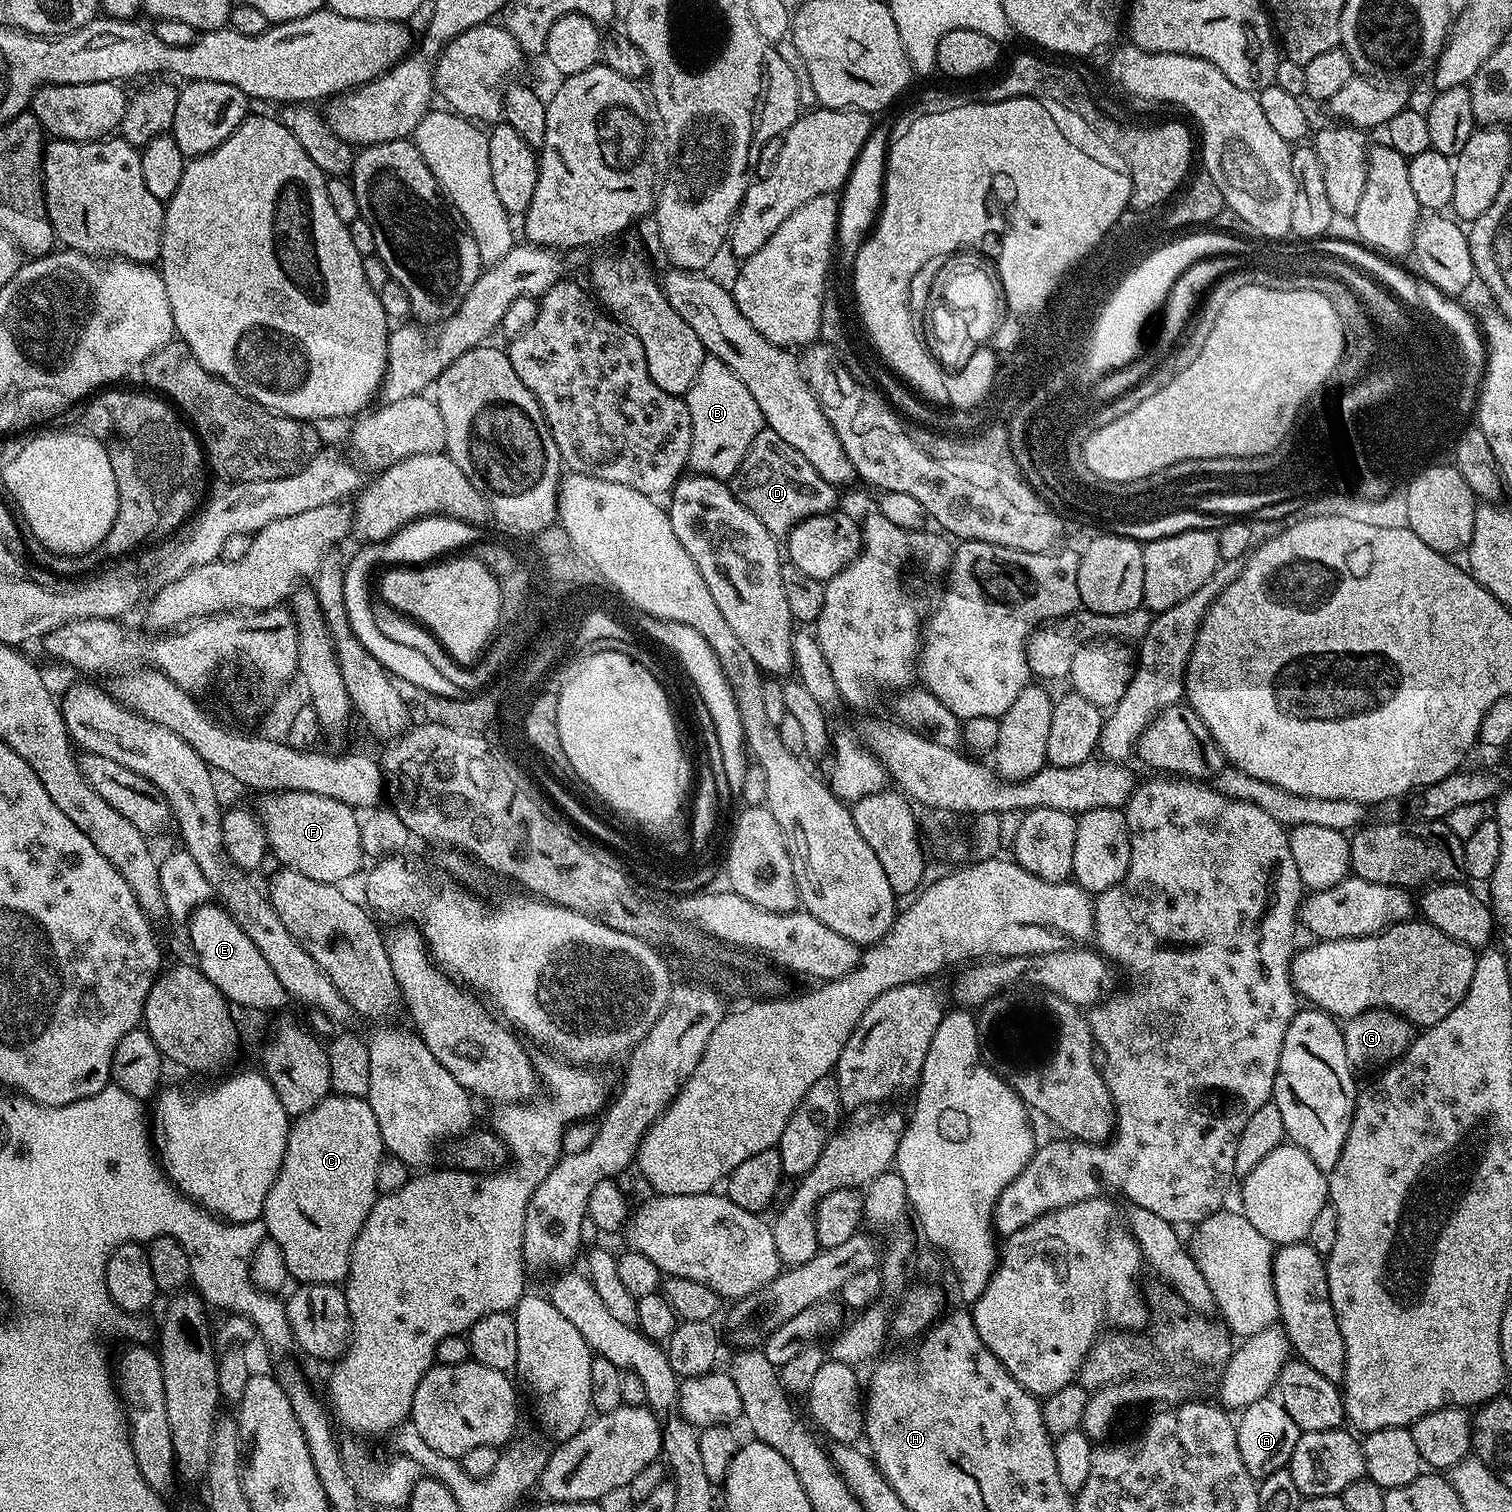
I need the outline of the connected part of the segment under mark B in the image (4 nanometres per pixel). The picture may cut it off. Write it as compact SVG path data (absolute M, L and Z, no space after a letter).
M706 358L698 370L698 378L694 378L694 386L690 386L686 394L686 399L692 423L692 445L687 467L702 476L731 478L747 454L748 447L754 442L755 435L765 427L762 414L758 410L758 402L754 402L754 394L750 394L746 386L742 386L742 382L721 360Z

